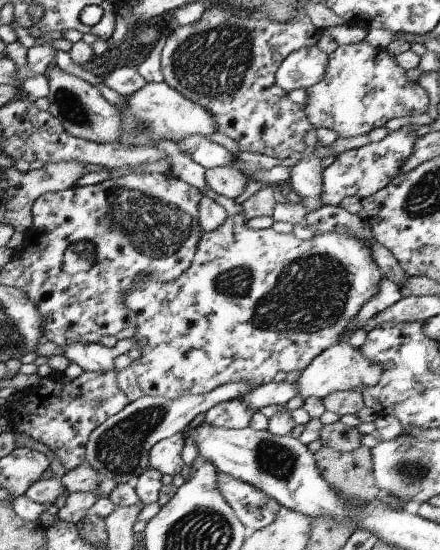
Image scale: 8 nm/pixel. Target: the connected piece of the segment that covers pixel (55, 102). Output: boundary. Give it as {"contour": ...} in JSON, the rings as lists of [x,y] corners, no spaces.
{"contour":[[[52,66],[46,77],[48,84],[47,99],[50,105],[48,113],[59,120],[59,124],[74,137],[92,140],[98,143],[116,142],[121,130],[121,119],[116,107],[104,100],[95,86],[70,73],[65,73],[58,66]]]}

